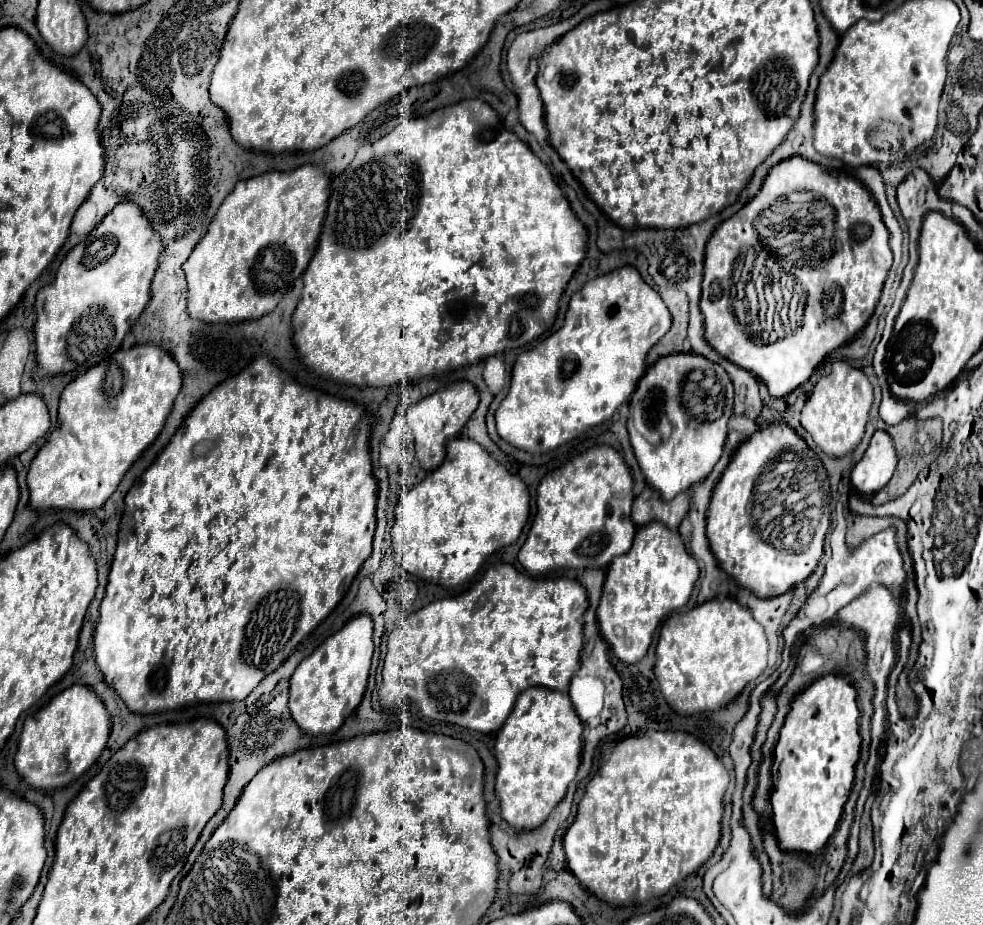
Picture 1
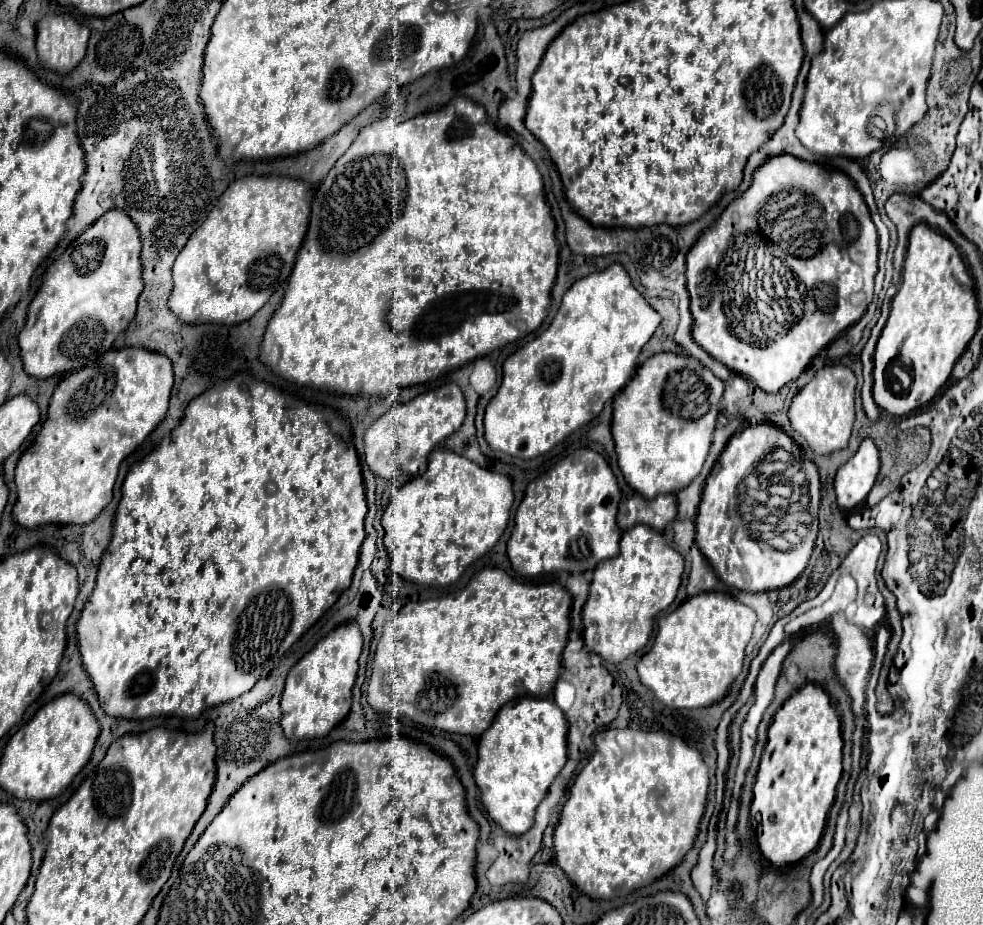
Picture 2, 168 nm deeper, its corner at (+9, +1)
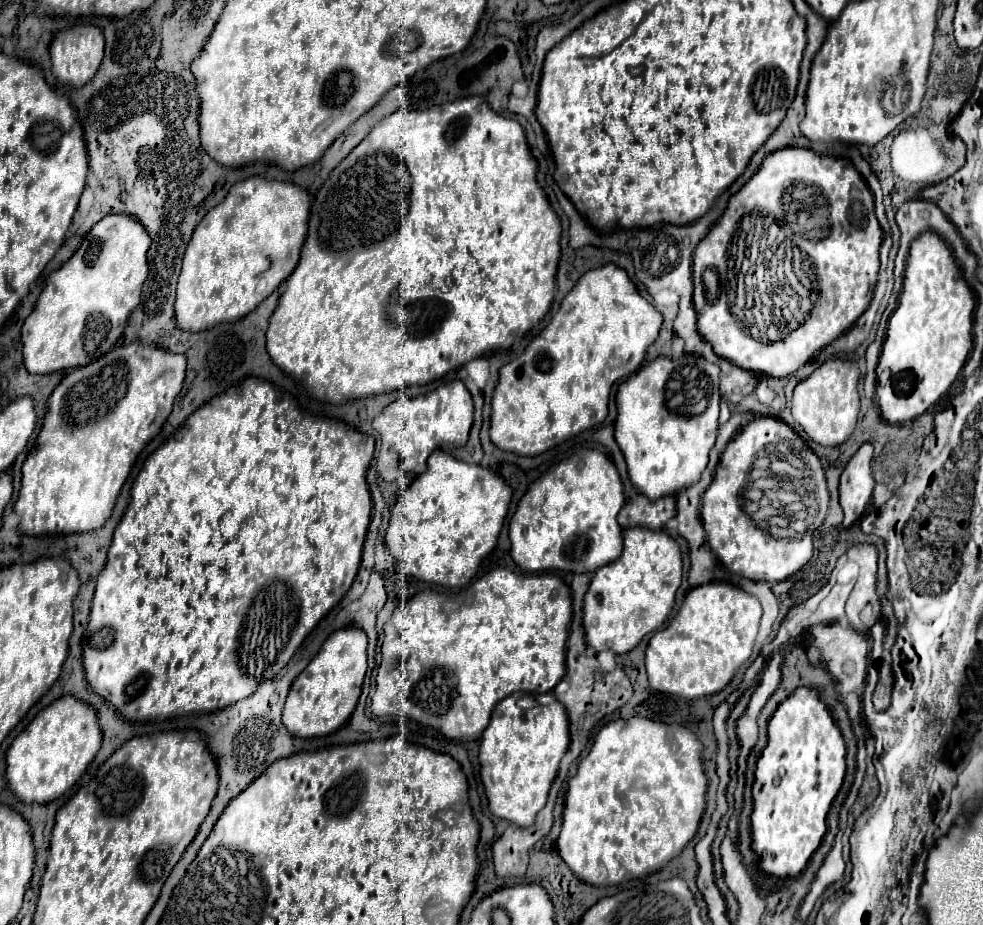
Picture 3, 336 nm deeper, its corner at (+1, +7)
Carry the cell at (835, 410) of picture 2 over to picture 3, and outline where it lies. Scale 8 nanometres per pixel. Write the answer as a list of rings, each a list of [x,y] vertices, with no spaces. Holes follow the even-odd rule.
[[[827,360],[809,378],[799,382],[791,400],[791,414],[795,422],[821,446],[843,444],[857,426],[859,414],[859,368],[847,360]]]

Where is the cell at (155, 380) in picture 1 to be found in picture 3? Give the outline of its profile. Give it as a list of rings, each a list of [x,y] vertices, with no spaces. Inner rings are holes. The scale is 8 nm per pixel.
[[[131,342],[111,348],[99,360],[75,368],[49,396],[49,410],[33,452],[23,464],[21,492],[13,506],[25,534],[89,532],[107,522],[121,486],[143,446],[161,430],[183,388],[183,356],[157,346]]]

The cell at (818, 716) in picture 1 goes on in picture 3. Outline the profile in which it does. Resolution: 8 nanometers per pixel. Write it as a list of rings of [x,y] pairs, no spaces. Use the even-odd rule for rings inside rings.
[[[813,688],[791,692],[769,720],[769,742],[757,762],[751,838],[759,866],[773,876],[799,874],[827,832],[827,812],[845,778],[845,740]]]

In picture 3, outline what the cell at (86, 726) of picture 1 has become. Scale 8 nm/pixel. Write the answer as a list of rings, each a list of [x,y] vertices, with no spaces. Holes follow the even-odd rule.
[[[67,694],[43,708],[7,750],[7,784],[25,804],[47,804],[63,796],[87,770],[101,748],[101,728],[95,708]]]

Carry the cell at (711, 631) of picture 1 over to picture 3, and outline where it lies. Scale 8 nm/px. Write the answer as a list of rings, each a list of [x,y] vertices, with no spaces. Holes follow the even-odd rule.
[[[711,582],[693,588],[667,628],[655,632],[645,652],[649,684],[685,700],[721,692],[735,672],[749,660],[759,630],[761,602],[745,590]]]

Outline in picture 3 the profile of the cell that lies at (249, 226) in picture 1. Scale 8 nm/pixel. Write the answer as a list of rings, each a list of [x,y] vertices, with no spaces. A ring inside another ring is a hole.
[[[249,176],[237,182],[223,204],[207,212],[195,228],[183,256],[175,300],[179,328],[191,332],[207,330],[253,312],[297,268],[309,212],[311,198],[297,184],[263,176]]]

